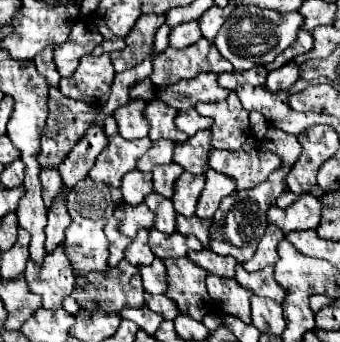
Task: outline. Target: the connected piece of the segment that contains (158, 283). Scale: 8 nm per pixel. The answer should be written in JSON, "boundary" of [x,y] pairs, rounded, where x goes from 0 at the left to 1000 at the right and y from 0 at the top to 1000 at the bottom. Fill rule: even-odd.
{"boundary":[[[456,757],[444,775],[415,775],[409,781],[415,810],[421,810],[421,839],[432,857],[479,857],[479,816],[485,816],[485,781],[474,757]]]}

